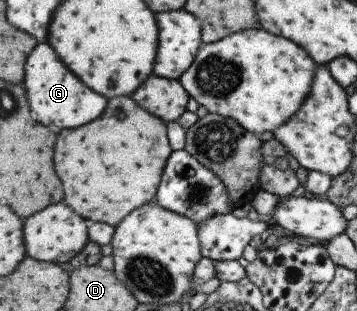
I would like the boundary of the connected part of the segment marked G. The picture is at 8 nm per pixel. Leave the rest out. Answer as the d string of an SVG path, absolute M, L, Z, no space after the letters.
M38 43L25 58L23 64L23 85L28 109L35 113L35 121L43 125L55 125L59 129L73 129L83 123L89 123L99 117L105 109L105 99L81 83L55 55L53 48Z

